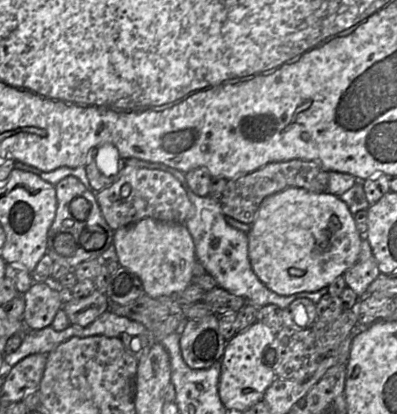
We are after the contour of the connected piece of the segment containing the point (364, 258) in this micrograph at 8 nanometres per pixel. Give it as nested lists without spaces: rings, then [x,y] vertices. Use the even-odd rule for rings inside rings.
[[[363,237],[359,257],[355,264],[343,274],[347,286],[359,298],[367,295],[369,285],[380,275],[377,260],[373,255],[371,245]]]

